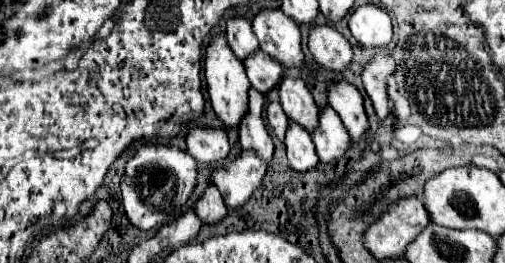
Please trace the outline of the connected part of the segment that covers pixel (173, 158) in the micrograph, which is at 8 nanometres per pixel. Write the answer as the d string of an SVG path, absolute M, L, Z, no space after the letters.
M147 144L137 150L137 154L127 162L125 176L121 178L121 194L123 194L123 206L129 222L139 230L155 230L159 226L171 224L175 218L179 218L187 210L187 200L193 194L197 186L197 162L183 150L173 146L161 146L161 144Z

